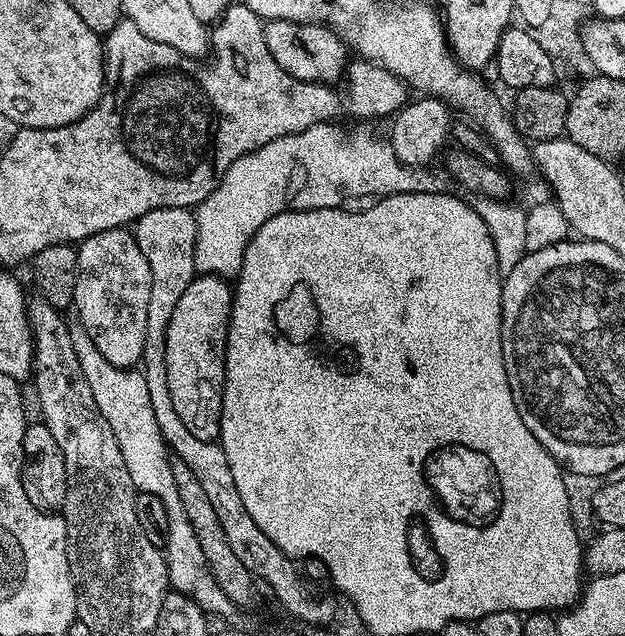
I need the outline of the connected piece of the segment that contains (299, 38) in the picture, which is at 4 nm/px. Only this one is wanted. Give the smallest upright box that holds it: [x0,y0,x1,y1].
[264,21,348,83]

